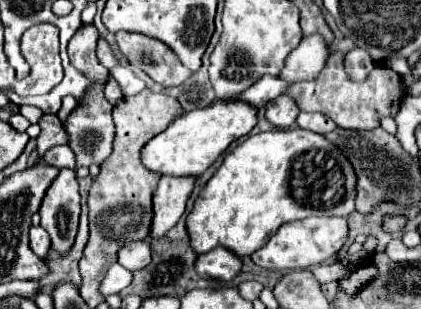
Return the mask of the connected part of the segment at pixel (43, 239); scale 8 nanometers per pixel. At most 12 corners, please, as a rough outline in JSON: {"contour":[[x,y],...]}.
{"contour":[[31,226],[31,250],[45,258],[51,246],[49,234],[41,226]]}

